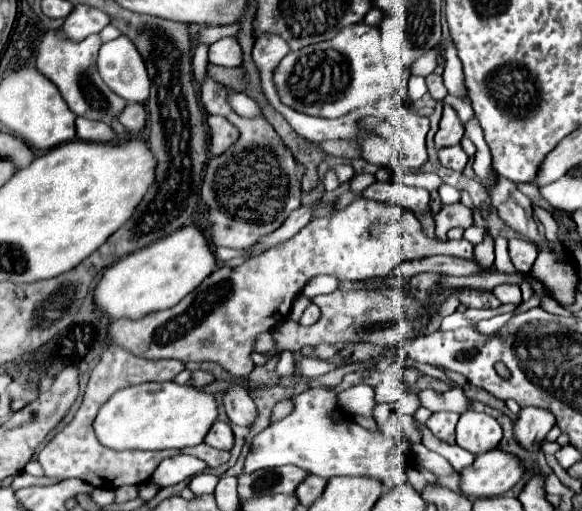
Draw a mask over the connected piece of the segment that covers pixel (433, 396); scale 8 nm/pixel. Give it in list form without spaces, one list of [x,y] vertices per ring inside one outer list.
[[[452,387],[446,393],[436,393],[432,389],[424,389],[420,393],[422,407],[430,411],[454,411],[454,413],[464,413],[470,409],[470,399],[464,395],[460,387]]]

